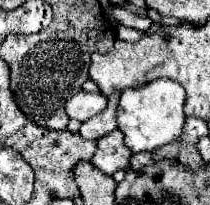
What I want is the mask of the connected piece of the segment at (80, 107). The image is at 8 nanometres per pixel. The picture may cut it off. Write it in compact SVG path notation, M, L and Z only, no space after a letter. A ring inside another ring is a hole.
M80 90L76 96L72 96L66 104L66 114L70 118L76 118L80 122L86 122L88 118L96 116L98 112L102 112L106 108L106 96L102 92L90 94Z

